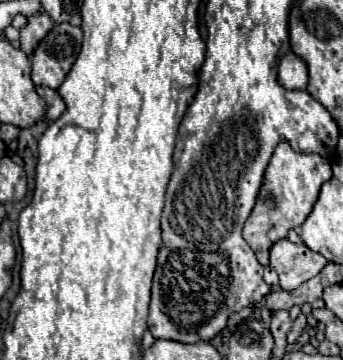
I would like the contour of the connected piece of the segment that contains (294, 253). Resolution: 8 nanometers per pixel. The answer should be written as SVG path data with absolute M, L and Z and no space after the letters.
M284 238L270 250L270 266L278 272L280 286L284 290L294 290L316 276L326 266L326 258L312 252L306 244L292 244Z

